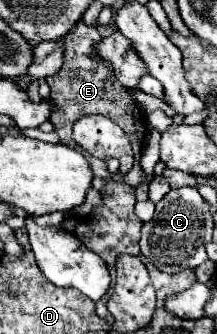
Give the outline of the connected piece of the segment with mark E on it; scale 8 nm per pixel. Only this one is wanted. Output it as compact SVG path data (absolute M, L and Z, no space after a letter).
M77 22L71 28L71 34L65 36L65 62L63 62L63 70L59 70L59 74L47 78L47 84L51 86L51 104L53 104L53 112L51 112L51 124L55 126L55 132L59 134L59 140L69 146L79 150L77 142L73 142L71 138L71 126L79 120L79 116L85 114L103 114L107 118L111 118L115 124L119 124L125 134L131 140L133 146L133 154L135 154L135 164L133 168L123 174L123 180L129 186L137 186L141 182L147 182L147 176L143 174L141 166L139 166L139 158L141 158L141 150L147 138L147 122L145 122L145 114L141 110L141 106L137 104L137 100L133 98L133 94L117 80L111 76L111 68L99 60L95 56L95 46L97 42L101 42L101 34L93 28L87 26L85 22Z

